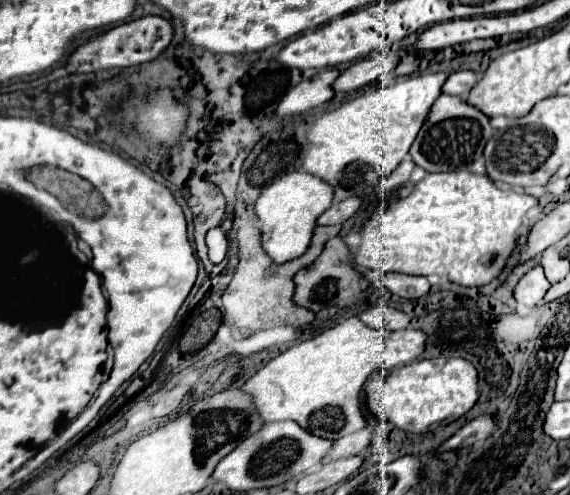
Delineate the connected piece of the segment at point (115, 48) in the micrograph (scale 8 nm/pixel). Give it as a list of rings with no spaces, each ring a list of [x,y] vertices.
[[[144,16],[126,24],[120,24],[108,30],[106,34],[100,34],[88,40],[68,58],[66,70],[74,74],[74,72],[96,72],[96,70],[106,70],[106,68],[126,68],[126,66],[144,64],[158,58],[168,48],[172,38],[174,38],[174,28],[166,18]]]

